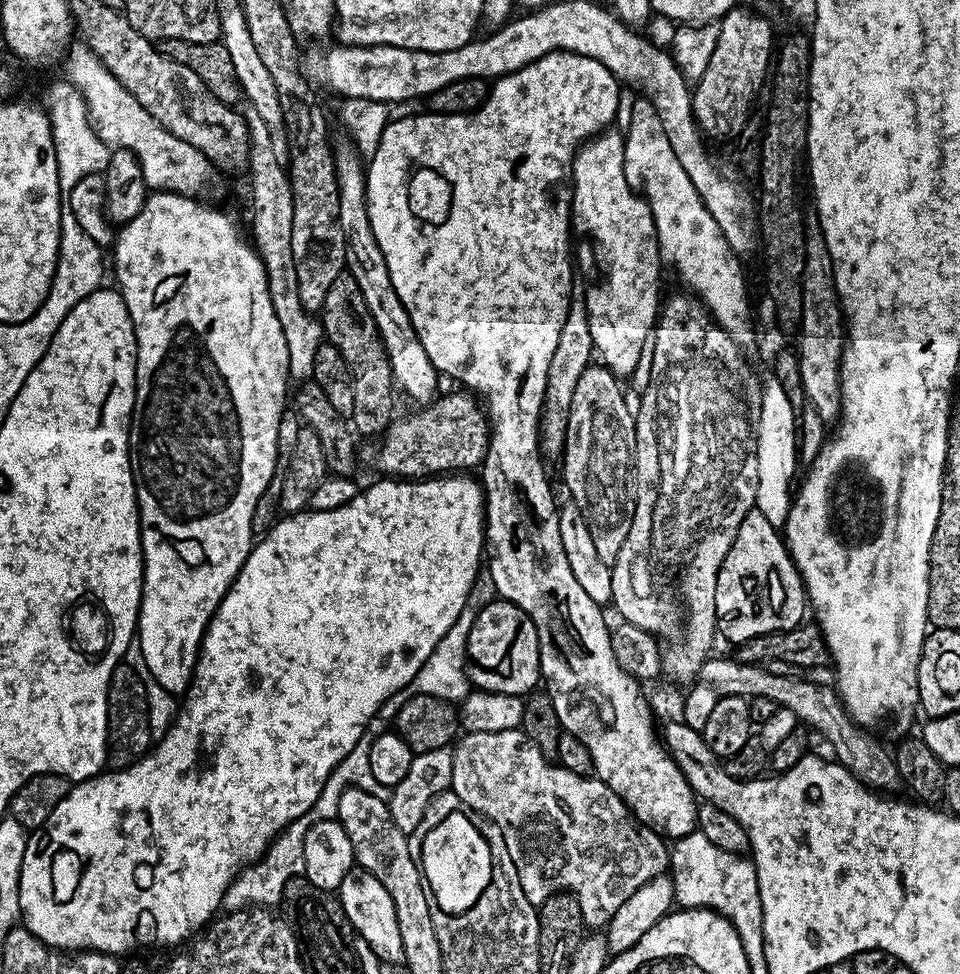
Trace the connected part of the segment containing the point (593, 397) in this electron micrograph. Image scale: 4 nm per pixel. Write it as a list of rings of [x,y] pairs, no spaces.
[[[589,366],[582,370],[582,378],[578,378],[578,386],[574,386],[574,402],[570,402],[570,418],[566,426],[564,439],[564,484],[568,487],[571,503],[582,514],[586,526],[590,530],[590,539],[598,550],[598,558],[608,565],[616,563],[618,550],[622,550],[622,542],[626,542],[626,534],[630,534],[630,522],[636,509],[636,493],[634,491],[634,453],[636,451],[636,417],[633,409],[628,409],[624,401],[624,392],[620,389],[621,381],[603,366]]]

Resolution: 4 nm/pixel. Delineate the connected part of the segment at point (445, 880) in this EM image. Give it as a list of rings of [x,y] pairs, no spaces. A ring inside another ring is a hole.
[[[456,812],[456,816],[448,816],[444,824],[436,824],[436,828],[432,828],[432,832],[423,839],[423,849],[418,863],[424,879],[434,886],[434,899],[438,903],[464,904],[476,898],[474,895],[476,872],[480,868],[488,868],[488,860],[476,862],[476,854],[484,852],[484,848],[488,848],[488,832],[480,832],[480,828],[472,828],[464,812]],[[472,848],[476,848],[478,852],[472,852]]]

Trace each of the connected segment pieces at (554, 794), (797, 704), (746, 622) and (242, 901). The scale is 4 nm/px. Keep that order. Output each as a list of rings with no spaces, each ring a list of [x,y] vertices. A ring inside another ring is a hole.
[[[520,728],[461,735],[452,748],[450,791],[462,798],[466,806],[500,827],[506,850],[510,850],[510,858],[518,870],[518,882],[522,882],[529,902],[538,906],[555,892],[571,892],[589,929],[603,929],[614,910],[618,910],[634,890],[669,871],[670,848],[665,837],[640,823],[610,786],[595,778],[574,774],[546,759]]]
[[[735,658],[729,660],[705,659],[700,667],[699,679],[706,684],[713,684],[717,692],[726,696],[741,696],[744,699],[754,697],[770,698],[777,707],[782,707],[794,713],[797,721],[820,732],[834,748],[833,757],[836,762],[848,772],[853,773],[862,783],[873,790],[888,792],[900,782],[897,774],[895,757],[872,736],[871,731],[863,729],[848,717],[839,695],[831,686],[822,686],[802,676],[796,678],[779,677],[770,674],[761,665],[742,664]]]
[[[751,508],[742,518],[738,526],[738,534],[718,570],[718,582],[716,583],[716,627],[719,635],[733,640],[733,645],[739,646],[745,640],[796,628],[805,619],[806,593],[804,581],[800,578],[800,571],[796,569],[796,563],[788,552],[788,545],[781,533],[770,522],[766,522],[766,514],[758,509]]]
[[[364,733],[362,738],[355,744],[354,750],[350,752],[340,763],[339,767],[332,772],[331,777],[327,780],[326,786],[323,787],[322,794],[314,802],[314,806],[303,815],[302,818],[296,819],[288,828],[279,834],[267,849],[263,859],[248,865],[241,869],[239,875],[235,877],[231,886],[227,888],[224,895],[223,909],[225,911],[236,911],[247,907],[275,907],[283,901],[283,894],[286,882],[292,877],[301,876],[305,872],[305,836],[309,827],[314,822],[334,820],[338,818],[338,801],[341,794],[349,786],[357,786],[366,789],[368,793],[374,794],[375,797],[387,801],[391,796],[391,789],[382,786],[381,783],[370,774],[369,756],[370,746],[373,744],[373,735]]]

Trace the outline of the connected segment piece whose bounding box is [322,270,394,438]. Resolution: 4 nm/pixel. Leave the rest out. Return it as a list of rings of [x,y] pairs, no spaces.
[[[345,270],[330,290],[326,290],[326,302],[322,309],[322,327],[327,343],[342,354],[342,362],[346,362],[346,370],[350,370],[350,378],[354,386],[354,410],[350,424],[361,437],[379,437],[394,419],[392,412],[392,392],[394,381],[392,367],[388,361],[388,352],[376,329],[374,318],[370,314],[370,306],[366,306],[366,298],[362,298],[362,290],[351,272]]]

